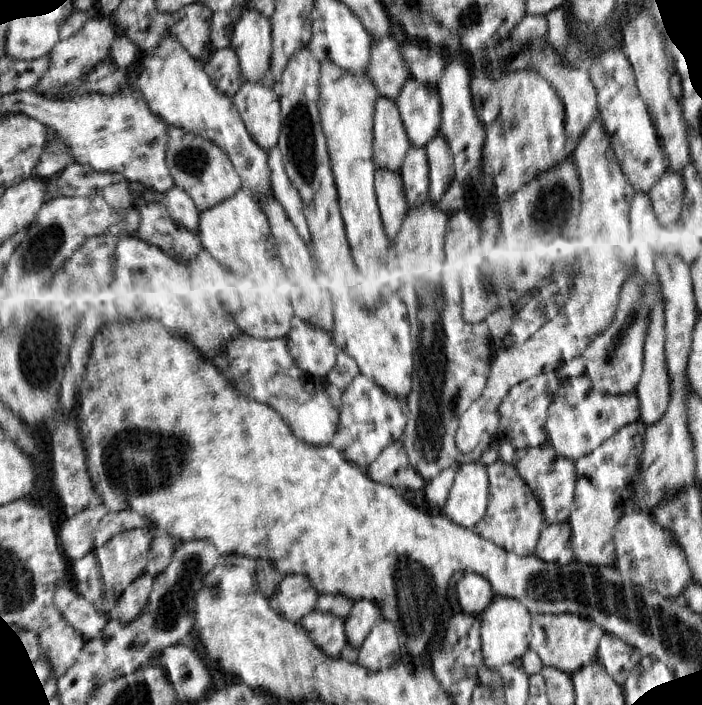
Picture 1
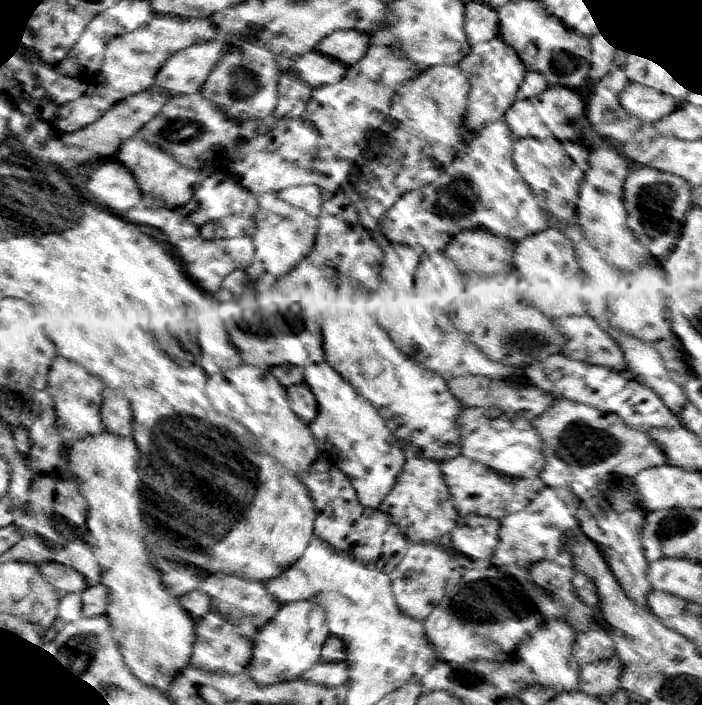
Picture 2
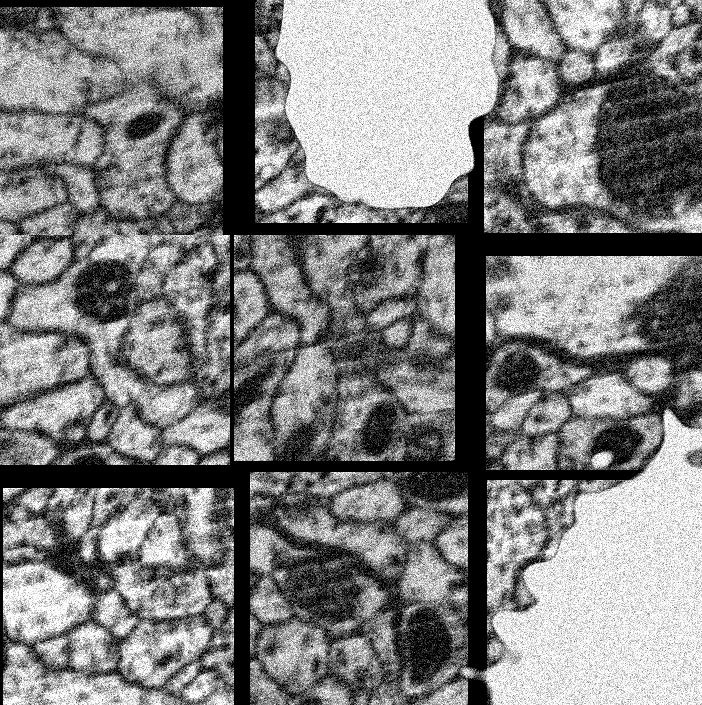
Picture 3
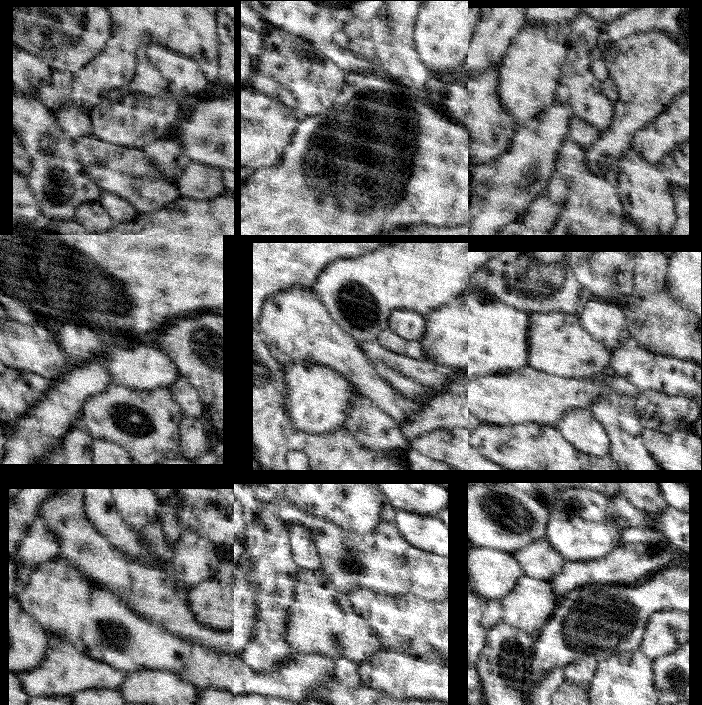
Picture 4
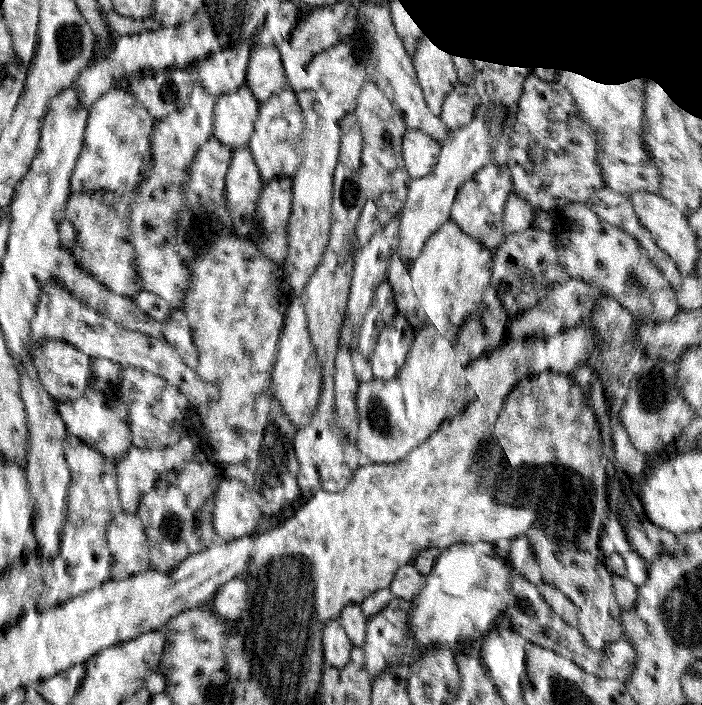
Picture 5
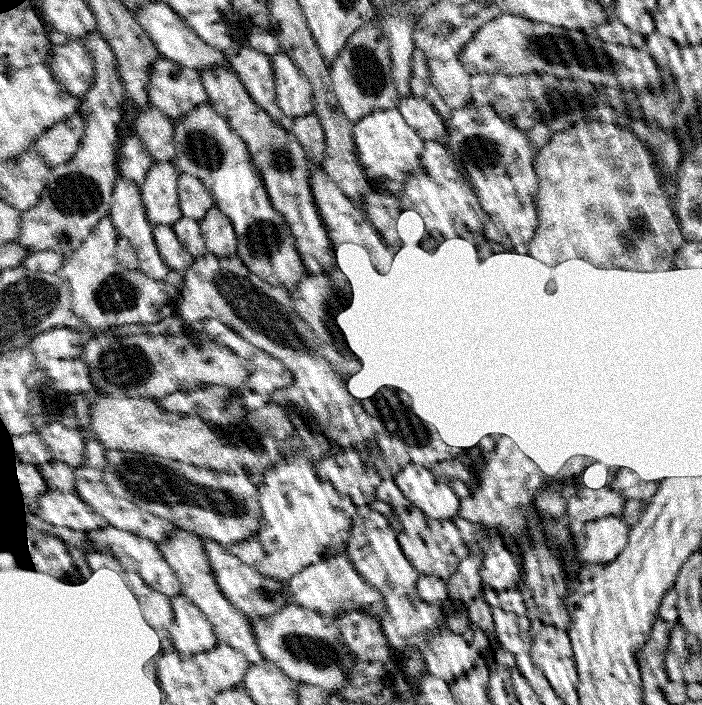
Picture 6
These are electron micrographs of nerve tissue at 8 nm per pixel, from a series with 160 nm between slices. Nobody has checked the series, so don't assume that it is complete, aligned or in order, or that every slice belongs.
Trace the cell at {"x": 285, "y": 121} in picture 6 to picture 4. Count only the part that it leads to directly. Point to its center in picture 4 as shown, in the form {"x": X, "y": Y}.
{"x": 687, "y": 458}

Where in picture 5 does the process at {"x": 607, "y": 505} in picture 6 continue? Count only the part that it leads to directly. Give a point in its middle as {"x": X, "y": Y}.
{"x": 352, "y": 619}

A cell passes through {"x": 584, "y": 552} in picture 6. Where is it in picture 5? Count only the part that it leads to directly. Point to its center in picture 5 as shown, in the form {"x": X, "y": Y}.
{"x": 336, "y": 648}

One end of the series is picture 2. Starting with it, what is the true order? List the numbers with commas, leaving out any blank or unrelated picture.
2, 3, 4, 5, 1, 6

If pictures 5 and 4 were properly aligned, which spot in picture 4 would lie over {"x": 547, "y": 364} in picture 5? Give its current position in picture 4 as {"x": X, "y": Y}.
{"x": 476, "y": 211}

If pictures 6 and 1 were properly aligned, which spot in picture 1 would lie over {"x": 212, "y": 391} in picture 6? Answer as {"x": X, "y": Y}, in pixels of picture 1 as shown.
{"x": 525, "y": 272}

